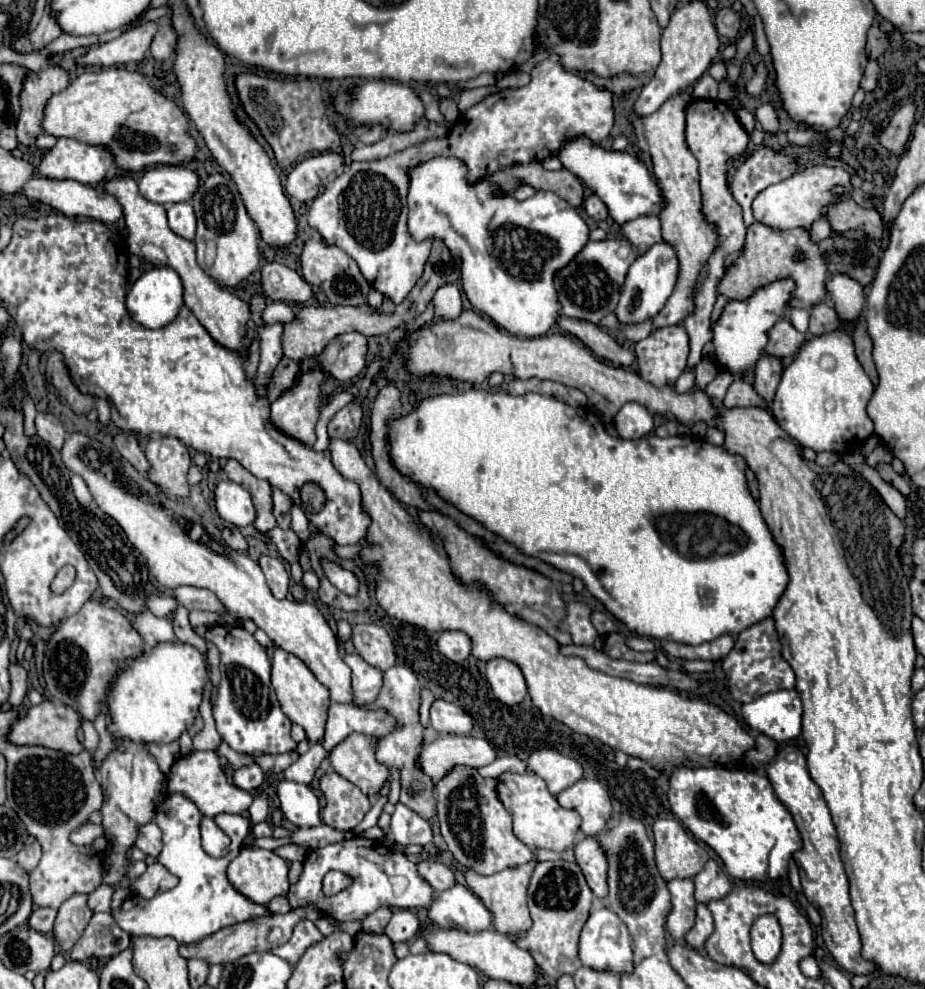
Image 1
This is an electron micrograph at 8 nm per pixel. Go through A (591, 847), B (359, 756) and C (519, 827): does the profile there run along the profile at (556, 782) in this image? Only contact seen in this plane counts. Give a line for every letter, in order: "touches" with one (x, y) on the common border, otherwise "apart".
A: apart
B: apart
C: touches (542, 780)

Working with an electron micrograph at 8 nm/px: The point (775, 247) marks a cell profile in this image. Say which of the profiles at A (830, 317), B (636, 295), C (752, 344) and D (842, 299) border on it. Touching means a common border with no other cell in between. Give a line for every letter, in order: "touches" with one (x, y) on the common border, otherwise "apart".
A: touches (817, 304)
B: apart
C: touches (771, 282)
D: touches (842, 273)

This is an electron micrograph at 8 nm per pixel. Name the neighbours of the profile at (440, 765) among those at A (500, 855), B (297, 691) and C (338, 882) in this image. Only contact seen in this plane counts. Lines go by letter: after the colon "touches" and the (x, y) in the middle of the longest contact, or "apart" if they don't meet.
A: touches (457, 765)
B: apart
C: apart

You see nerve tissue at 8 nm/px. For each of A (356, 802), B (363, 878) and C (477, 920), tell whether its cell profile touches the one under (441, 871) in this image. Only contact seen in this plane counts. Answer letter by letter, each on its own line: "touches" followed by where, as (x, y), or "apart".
A: apart
B: touches (425, 879)
C: touches (448, 887)

